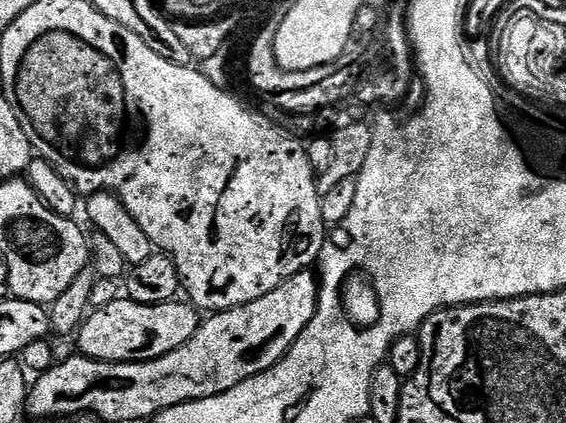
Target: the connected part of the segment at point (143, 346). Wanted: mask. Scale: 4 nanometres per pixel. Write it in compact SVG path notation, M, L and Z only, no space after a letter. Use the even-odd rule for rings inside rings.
M120 299L105 307L88 312L77 330L78 352L98 361L152 361L169 351L177 351L193 339L201 324L200 310L176 299L160 305L142 305L130 299Z

